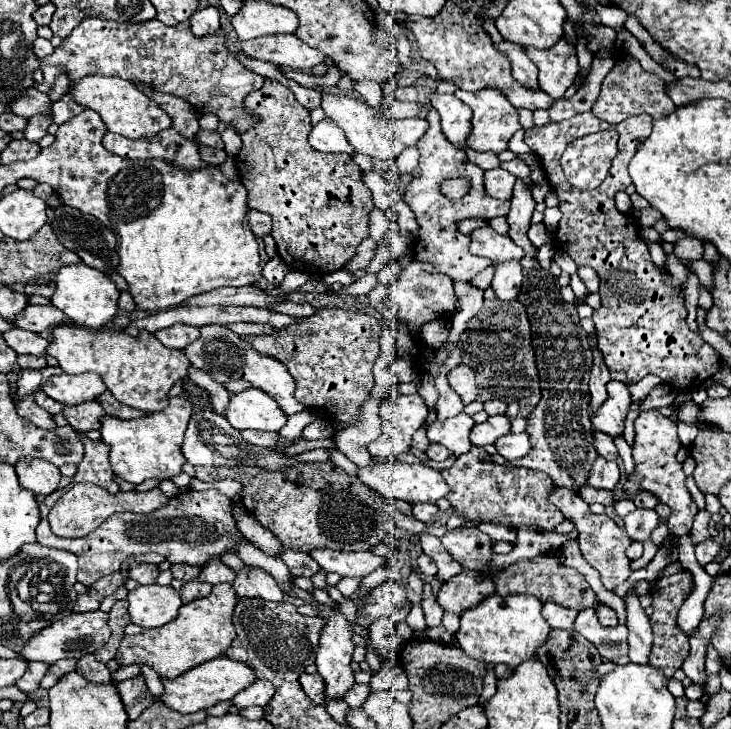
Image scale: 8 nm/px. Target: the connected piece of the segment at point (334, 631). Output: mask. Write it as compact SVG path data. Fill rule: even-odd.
M335 611L323 627L315 665L325 681L325 699L343 699L343 695L355 685L349 667L355 649L351 635L349 623L339 611Z

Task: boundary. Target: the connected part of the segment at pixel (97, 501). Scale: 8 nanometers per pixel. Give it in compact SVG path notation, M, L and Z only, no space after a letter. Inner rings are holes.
M75 483L51 509L49 523L55 535L59 537L83 537L91 533L99 523L103 523L111 513L117 511L129 511L129 513L151 513L163 505L167 505L167 495L163 495L159 489L151 489L145 493L135 491L119 491L117 495L109 495L105 489L93 485L93 483Z

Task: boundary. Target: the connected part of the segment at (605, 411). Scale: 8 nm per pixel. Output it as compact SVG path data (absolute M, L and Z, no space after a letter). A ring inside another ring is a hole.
M609 381L607 383L607 401L599 407L599 413L591 417L593 429L603 431L611 437L623 433L623 421L627 415L627 407L631 403L629 385L621 381Z

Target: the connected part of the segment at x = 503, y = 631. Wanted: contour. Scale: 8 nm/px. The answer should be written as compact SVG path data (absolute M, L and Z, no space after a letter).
M495 593L475 609L467 609L465 613L461 613L461 627L455 633L455 639L469 657L479 659L487 665L505 663L515 669L523 661L537 659L539 647L543 647L549 637L551 627L547 625L547 621L543 621L541 609L543 603L537 597L509 595L503 599Z

